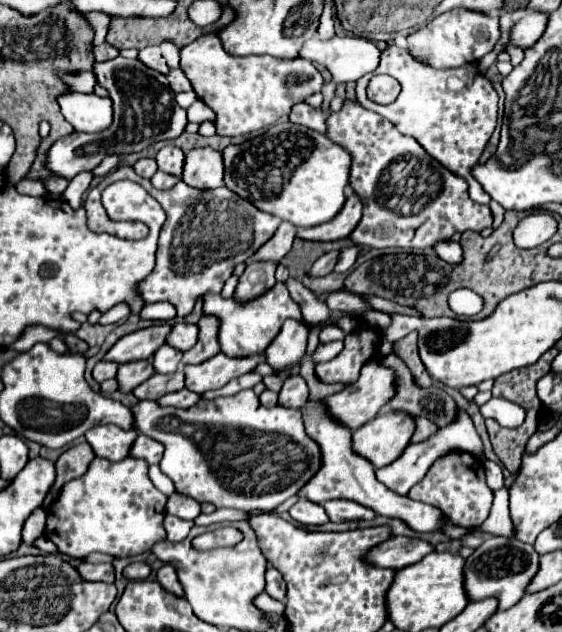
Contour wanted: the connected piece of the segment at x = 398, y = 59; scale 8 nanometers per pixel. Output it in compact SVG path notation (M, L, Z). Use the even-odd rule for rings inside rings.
M389 45L383 55L379 67L357 81L357 101L361 107L379 113L389 119L403 135L411 135L417 143L435 157L441 165L445 165L455 175L461 175L469 183L469 195L473 201L489 205L489 193L473 179L471 169L479 163L479 157L489 143L495 125L497 125L497 91L491 81L477 69L477 63L465 63L465 67L457 69L433 69L419 59L409 55L409 49L401 49L397 45ZM373 75L391 75L399 81L401 93L391 105L371 103L365 95L367 83Z

